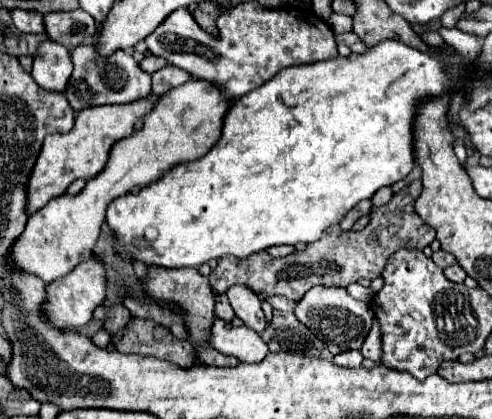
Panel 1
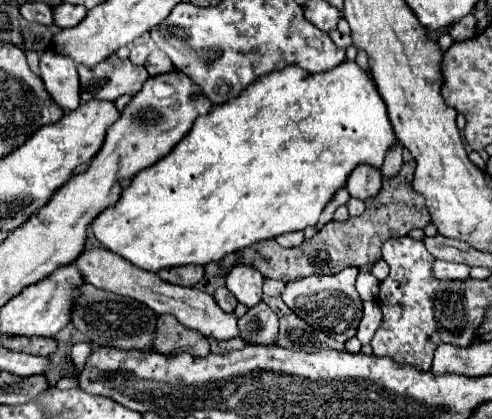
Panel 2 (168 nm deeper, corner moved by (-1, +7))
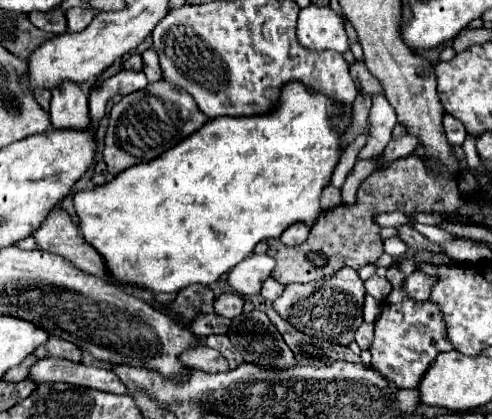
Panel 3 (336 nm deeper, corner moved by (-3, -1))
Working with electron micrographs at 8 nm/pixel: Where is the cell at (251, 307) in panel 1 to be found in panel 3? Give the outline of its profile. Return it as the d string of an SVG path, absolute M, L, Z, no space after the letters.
M252 254L228 274L228 284L244 298L256 296L260 294L262 282L270 276L274 264L276 262L272 262L268 254Z

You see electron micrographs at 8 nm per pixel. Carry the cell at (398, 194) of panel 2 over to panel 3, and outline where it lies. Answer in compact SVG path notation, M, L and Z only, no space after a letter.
M410 154L398 158L386 170L376 172L364 180L364 184L356 194L354 204L342 204L332 210L324 210L320 214L320 220L316 220L316 224L312 226L308 240L302 246L288 248L282 246L278 238L266 240L268 256L276 260L272 278L288 286L288 284L308 284L308 282L324 280L344 266L352 266L354 270L360 270L366 264L374 264L384 254L380 226L374 222L378 214L396 212L396 210L408 216L420 212L454 214L462 202L464 198L458 192L456 182L444 176L428 174L424 160L420 156Z

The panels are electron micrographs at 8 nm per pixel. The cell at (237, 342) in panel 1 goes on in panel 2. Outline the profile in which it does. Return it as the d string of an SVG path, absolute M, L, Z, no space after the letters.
M86 248L74 262L86 282L92 282L96 288L110 290L114 294L122 294L128 298L134 298L148 308L152 308L156 314L172 314L178 318L178 322L186 328L198 330L204 336L212 336L216 340L228 340L238 336L238 324L234 314L226 314L210 294L200 292L196 288L186 288L186 286L174 286L170 282L164 282L158 274L154 272L142 272L142 268L134 268L128 260L122 260L122 256L106 250L106 248Z

